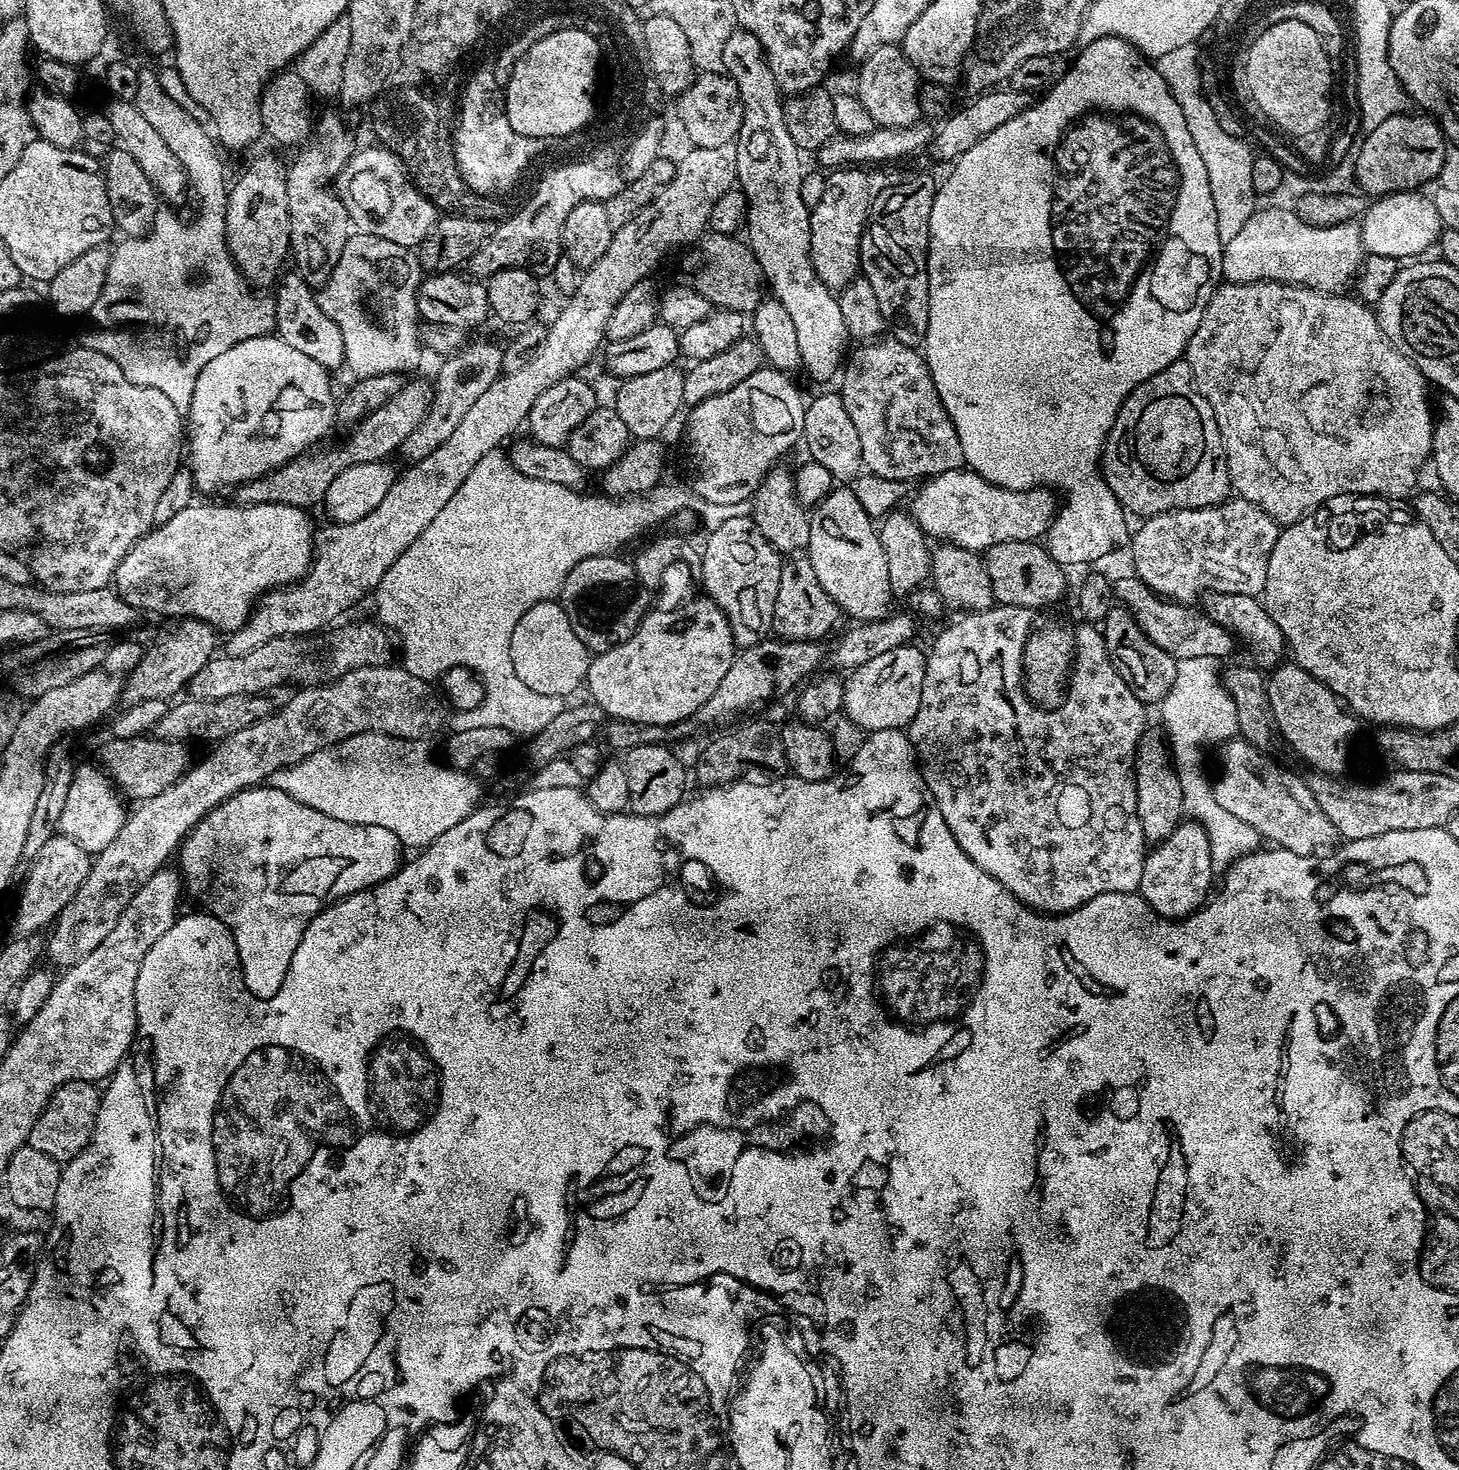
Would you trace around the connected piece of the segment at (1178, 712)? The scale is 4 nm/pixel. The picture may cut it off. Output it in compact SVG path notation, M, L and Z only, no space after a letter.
M1202 656L1177 660L1176 677L1168 693L1158 705L1160 720L1164 723L1163 735L1170 749L1172 766L1180 783L1183 815L1189 821L1198 823L1208 836L1213 865L1231 865L1247 852L1255 852L1261 847L1260 833L1251 828L1242 818L1236 818L1223 806L1218 806L1213 781L1204 773L1204 747L1207 744L1221 745L1233 739L1238 732L1238 714L1234 702L1224 689L1222 668L1215 656Z

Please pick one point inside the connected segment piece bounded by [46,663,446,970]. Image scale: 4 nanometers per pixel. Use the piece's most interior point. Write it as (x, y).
(383, 699)

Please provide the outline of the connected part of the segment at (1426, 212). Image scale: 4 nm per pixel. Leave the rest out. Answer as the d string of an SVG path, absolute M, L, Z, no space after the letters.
M1420 190L1390 192L1387 196L1373 199L1367 205L1359 226L1361 239L1369 253L1395 258L1416 258L1427 253L1424 251L1439 241L1442 225L1438 210L1434 210L1431 199L1422 193Z

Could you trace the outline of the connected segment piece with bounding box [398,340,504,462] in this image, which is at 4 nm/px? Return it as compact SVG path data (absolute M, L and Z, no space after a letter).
M476 340L465 343L458 352L453 352L451 356L441 359L440 369L434 375L434 391L432 394L432 405L422 418L422 422L416 427L402 443L400 443L399 455L405 456L405 461L415 462L426 458L426 454L434 454L450 434L454 434L454 429L462 418L478 402L478 394L484 393L490 385L502 374L503 349L500 346L491 344L488 340Z

